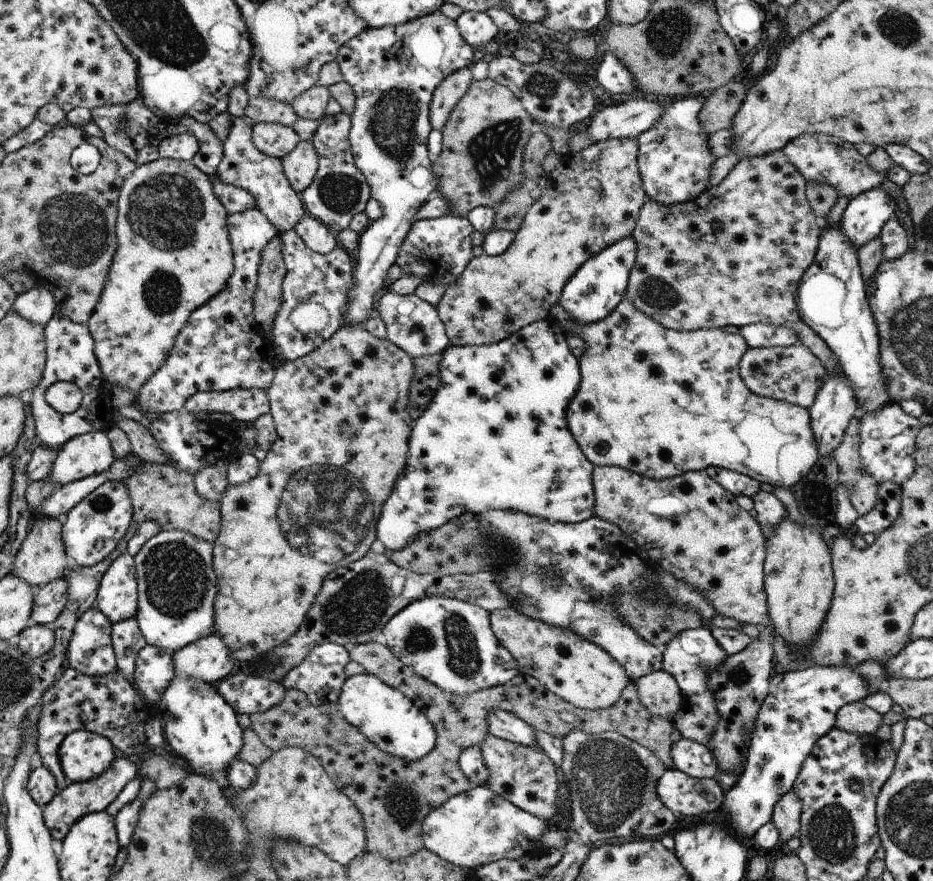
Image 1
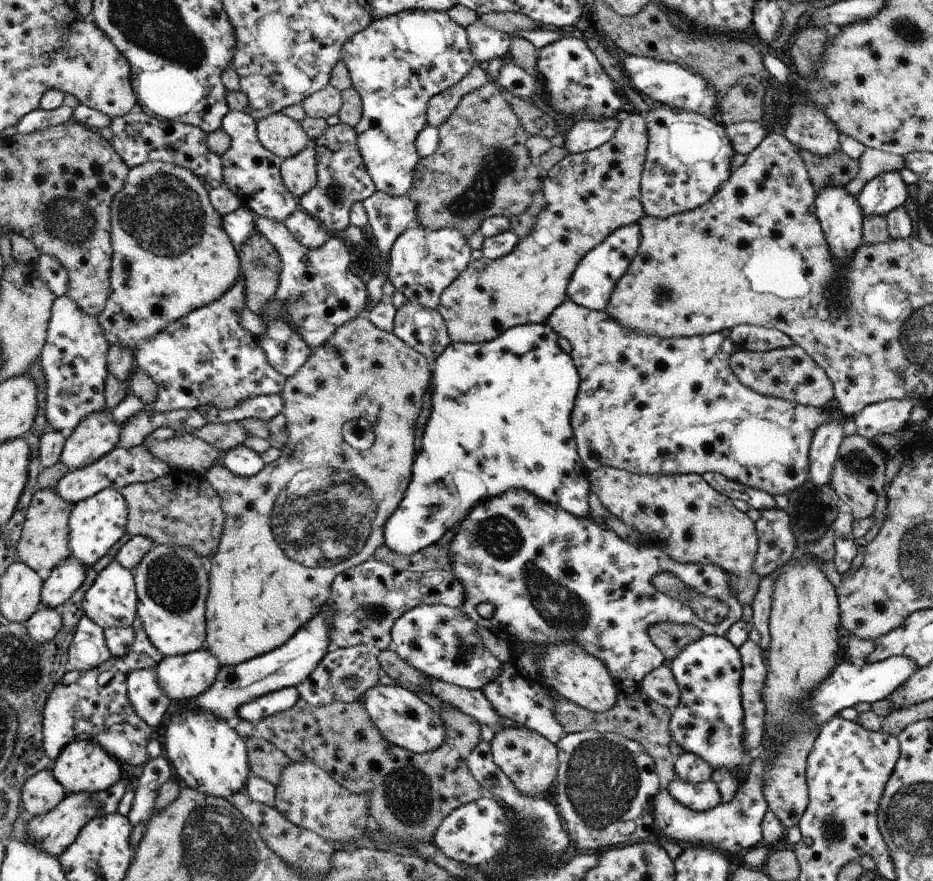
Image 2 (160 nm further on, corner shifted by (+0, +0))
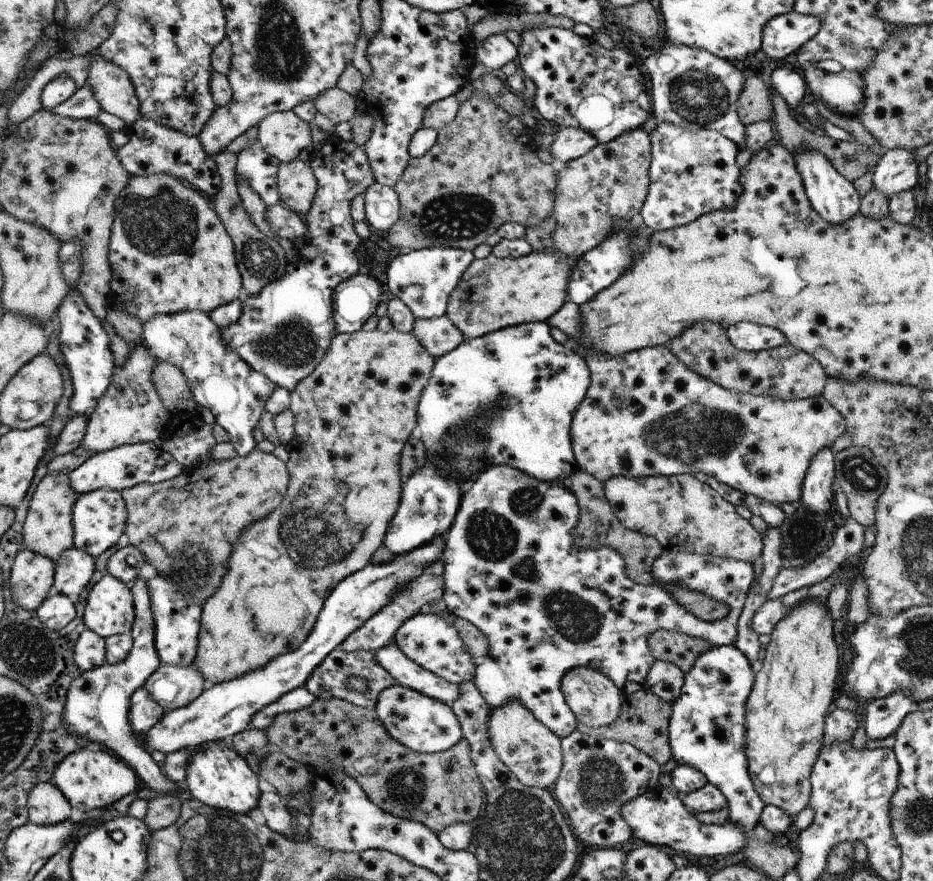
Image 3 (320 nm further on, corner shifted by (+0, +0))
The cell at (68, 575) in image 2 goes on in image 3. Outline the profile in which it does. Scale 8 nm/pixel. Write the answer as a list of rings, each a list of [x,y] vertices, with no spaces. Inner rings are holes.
[[[75,546],[64,551],[56,561],[53,590],[76,596],[89,586],[96,568],[96,558]]]

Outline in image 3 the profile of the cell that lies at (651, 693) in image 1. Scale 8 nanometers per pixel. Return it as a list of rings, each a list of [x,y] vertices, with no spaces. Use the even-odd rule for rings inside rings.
[[[655,659],[648,669],[645,688],[651,690],[659,699],[673,703],[680,696],[685,683],[685,672],[670,661]]]

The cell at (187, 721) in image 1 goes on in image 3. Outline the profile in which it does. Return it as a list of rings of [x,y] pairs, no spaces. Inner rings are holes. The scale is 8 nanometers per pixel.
[[[229,740],[222,745],[213,741],[186,751],[189,752],[184,780],[188,787],[187,796],[198,799],[212,808],[229,810],[241,815],[247,815],[259,806],[259,801],[262,800],[262,792],[258,787],[259,776],[250,768],[245,757],[232,748]]]

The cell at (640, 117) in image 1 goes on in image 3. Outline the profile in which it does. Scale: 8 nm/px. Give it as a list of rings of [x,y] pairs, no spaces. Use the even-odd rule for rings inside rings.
[[[565,127],[555,134],[554,141],[549,149],[554,156],[554,164],[557,167],[562,167],[567,162],[584,156],[597,144],[594,136],[582,129]]]

